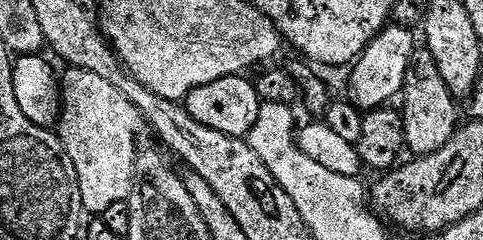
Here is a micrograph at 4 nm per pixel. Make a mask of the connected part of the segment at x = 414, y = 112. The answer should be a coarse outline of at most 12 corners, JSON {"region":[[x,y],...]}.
{"region":[[428,49],[409,59],[405,145],[433,155],[457,131],[458,100]]}

